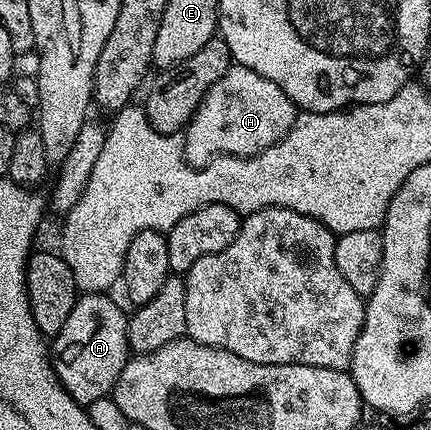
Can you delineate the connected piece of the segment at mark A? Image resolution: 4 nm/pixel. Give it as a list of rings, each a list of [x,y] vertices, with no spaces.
[[[108,292],[81,293],[75,307],[71,307],[71,315],[67,315],[67,323],[63,323],[63,331],[59,331],[51,341],[53,370],[59,383],[63,383],[63,387],[69,392],[71,399],[75,399],[86,407],[95,399],[112,394],[115,383],[131,356],[129,317],[109,296]]]

